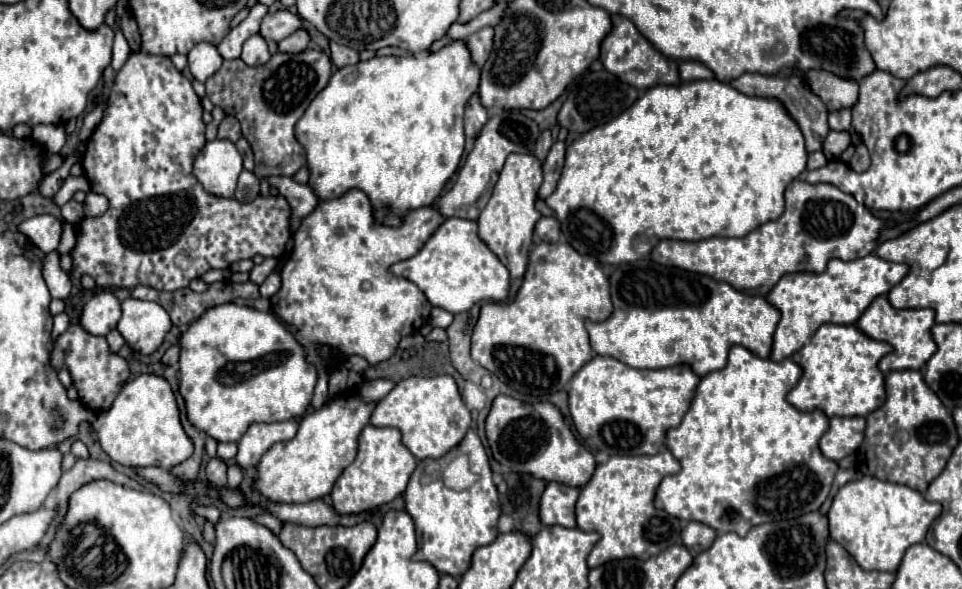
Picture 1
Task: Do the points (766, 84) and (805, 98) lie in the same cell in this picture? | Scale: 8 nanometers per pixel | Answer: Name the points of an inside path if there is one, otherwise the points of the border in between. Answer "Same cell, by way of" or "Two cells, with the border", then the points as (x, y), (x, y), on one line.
Same cell, by way of (789, 85)

